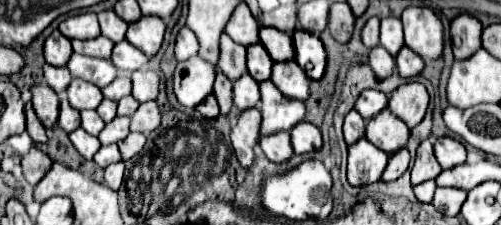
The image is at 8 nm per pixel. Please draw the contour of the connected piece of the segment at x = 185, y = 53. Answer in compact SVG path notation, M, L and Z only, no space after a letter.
M181 27L177 41L175 41L175 59L187 61L193 55L197 55L197 51L199 51L199 43L197 43L197 37L193 35L193 31L189 27Z

